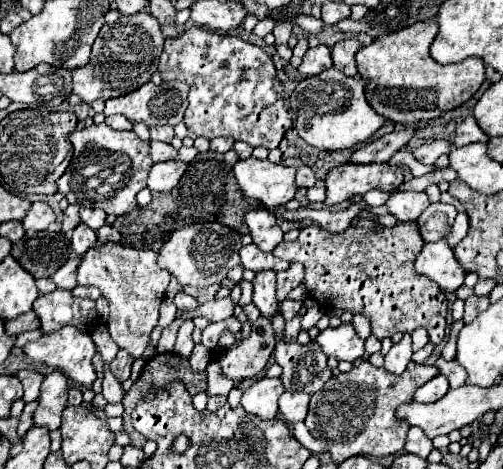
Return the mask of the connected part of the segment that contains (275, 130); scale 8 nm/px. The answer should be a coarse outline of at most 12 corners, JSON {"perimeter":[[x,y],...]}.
{"perimeter":[[202,27],[158,71],[186,127],[276,149],[292,125],[264,49]]}

